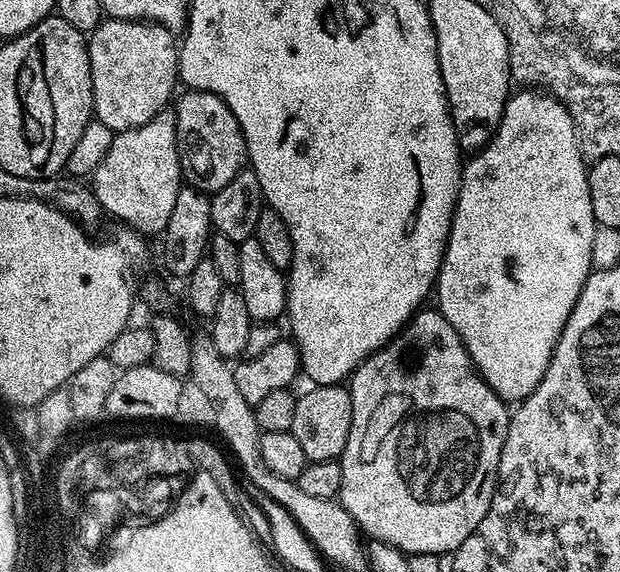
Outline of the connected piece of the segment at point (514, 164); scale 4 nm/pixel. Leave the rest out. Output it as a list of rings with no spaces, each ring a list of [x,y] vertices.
[[[540,89],[514,90],[503,109],[503,117],[499,121],[493,140],[470,159],[473,160],[470,163],[468,160],[461,168],[461,188],[453,210],[453,224],[449,230],[449,238],[445,240],[445,256],[437,274],[435,307],[443,317],[447,317],[447,321],[451,321],[455,333],[459,333],[467,353],[473,358],[474,367],[481,372],[487,385],[495,389],[500,399],[520,401],[532,393],[539,381],[543,381],[543,373],[547,373],[547,365],[563,333],[563,325],[567,325],[567,317],[571,317],[571,309],[575,309],[575,301],[593,266],[592,238],[595,237],[598,226],[591,213],[587,160],[581,153],[581,145],[577,141],[577,126],[573,124],[569,110],[554,95]]]

